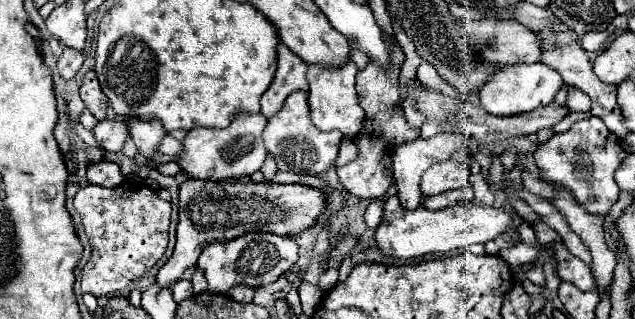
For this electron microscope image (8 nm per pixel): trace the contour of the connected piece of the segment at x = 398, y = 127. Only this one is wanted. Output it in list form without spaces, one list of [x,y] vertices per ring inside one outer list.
[[[368,62],[368,66],[358,74],[356,84],[358,84],[360,106],[364,108],[364,114],[366,114],[362,130],[358,132],[354,140],[354,144],[358,146],[358,158],[342,168],[336,168],[336,172],[342,186],[350,194],[374,200],[374,198],[382,198],[392,184],[392,168],[386,168],[382,164],[382,158],[392,156],[392,152],[400,144],[416,140],[420,136],[420,130],[412,128],[404,118],[404,112],[400,106],[400,86],[398,86],[396,72],[392,74],[382,72],[378,66]]]

